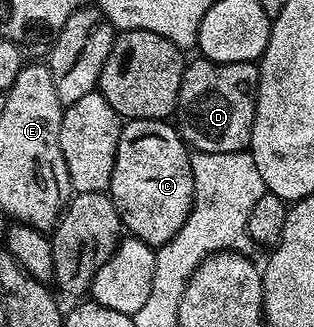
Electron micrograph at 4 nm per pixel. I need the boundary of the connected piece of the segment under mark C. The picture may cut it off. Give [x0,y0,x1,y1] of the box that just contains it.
[107,120,193,247]

